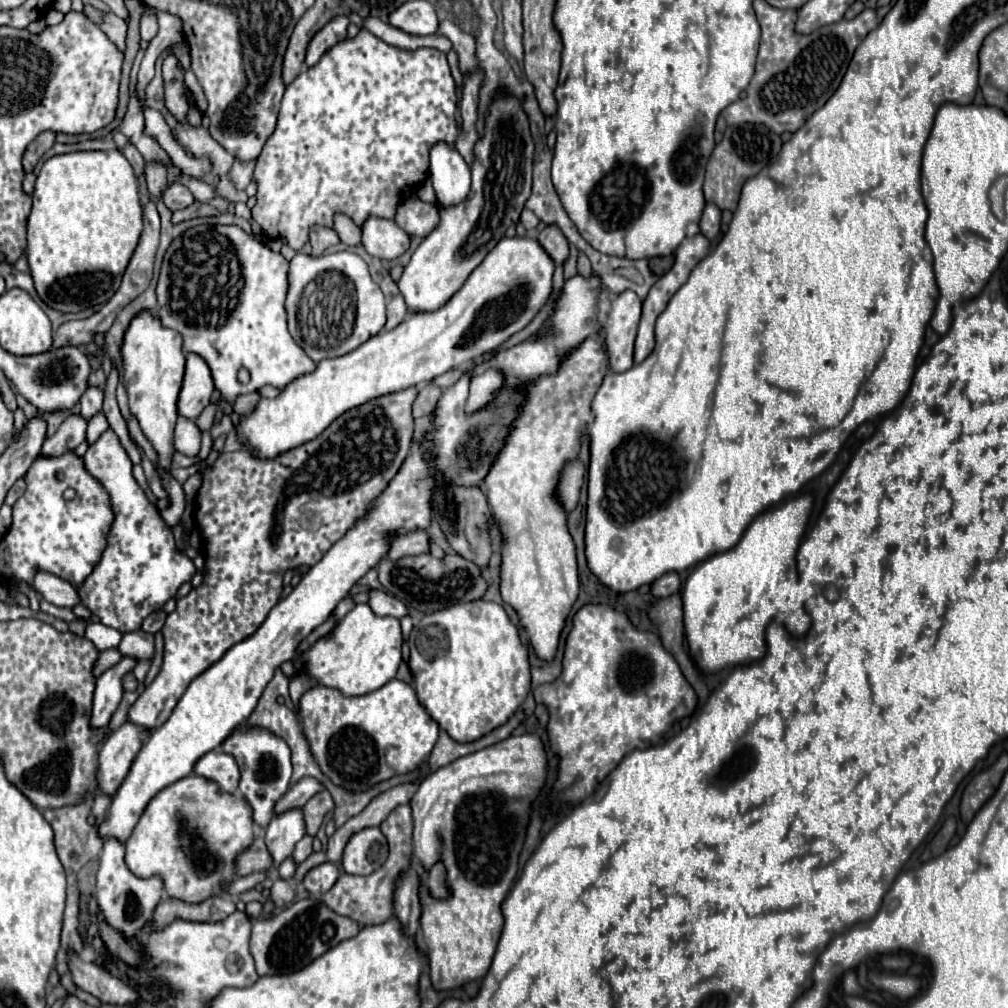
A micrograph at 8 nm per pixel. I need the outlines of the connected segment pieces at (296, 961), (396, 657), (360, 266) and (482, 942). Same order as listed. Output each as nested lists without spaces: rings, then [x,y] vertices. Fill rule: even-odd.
[[[315,896],[307,900],[299,900],[291,904],[287,910],[273,918],[261,918],[253,922],[251,932],[251,956],[255,960],[255,968],[259,976],[267,974],[289,974],[301,970],[317,956],[325,954],[329,948],[339,942],[357,936],[359,926],[347,916],[339,916],[331,912],[325,904],[321,904]]]
[[[357,604],[333,630],[329,636],[321,636],[315,644],[311,644],[305,652],[295,656],[293,666],[295,672],[305,672],[309,678],[313,678],[319,686],[337,688],[345,696],[365,696],[369,692],[375,692],[377,688],[385,686],[389,680],[395,678],[399,662],[401,662],[401,626],[399,620],[393,616],[375,616],[367,604]]]
[[[353,252],[335,254],[297,254],[289,266],[289,294],[287,294],[289,332],[305,354],[319,362],[323,358],[345,356],[385,326],[385,296],[371,280],[367,264]],[[347,324],[351,334],[347,338]]]
[[[511,736],[435,770],[421,782],[419,790],[411,798],[415,822],[413,856],[423,862],[425,868],[443,858],[447,868],[447,884],[451,888],[451,898],[445,900],[435,900],[425,888],[421,888],[421,942],[425,944],[429,956],[429,976],[435,990],[455,990],[465,986],[467,982],[483,978],[491,966],[503,928],[501,904],[517,878],[517,860],[525,840],[529,806],[545,782],[545,766],[545,750],[537,736]]]

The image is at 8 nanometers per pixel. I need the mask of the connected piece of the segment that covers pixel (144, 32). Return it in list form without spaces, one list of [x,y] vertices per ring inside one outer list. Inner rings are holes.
[[[141,16],[141,38],[145,42],[151,42],[157,36],[157,18],[155,16]]]

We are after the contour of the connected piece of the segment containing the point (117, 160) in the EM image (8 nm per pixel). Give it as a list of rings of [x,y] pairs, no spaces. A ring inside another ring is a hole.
[[[119,150],[69,152],[49,158],[35,182],[33,208],[27,220],[25,253],[39,298],[59,312],[81,312],[105,304],[121,284],[121,276],[133,256],[143,230],[143,206],[137,176]]]

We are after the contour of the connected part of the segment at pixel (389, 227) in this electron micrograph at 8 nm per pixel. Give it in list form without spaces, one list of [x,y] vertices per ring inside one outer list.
[[[371,216],[361,226],[361,244],[375,258],[395,260],[409,248],[409,234],[395,220]]]

